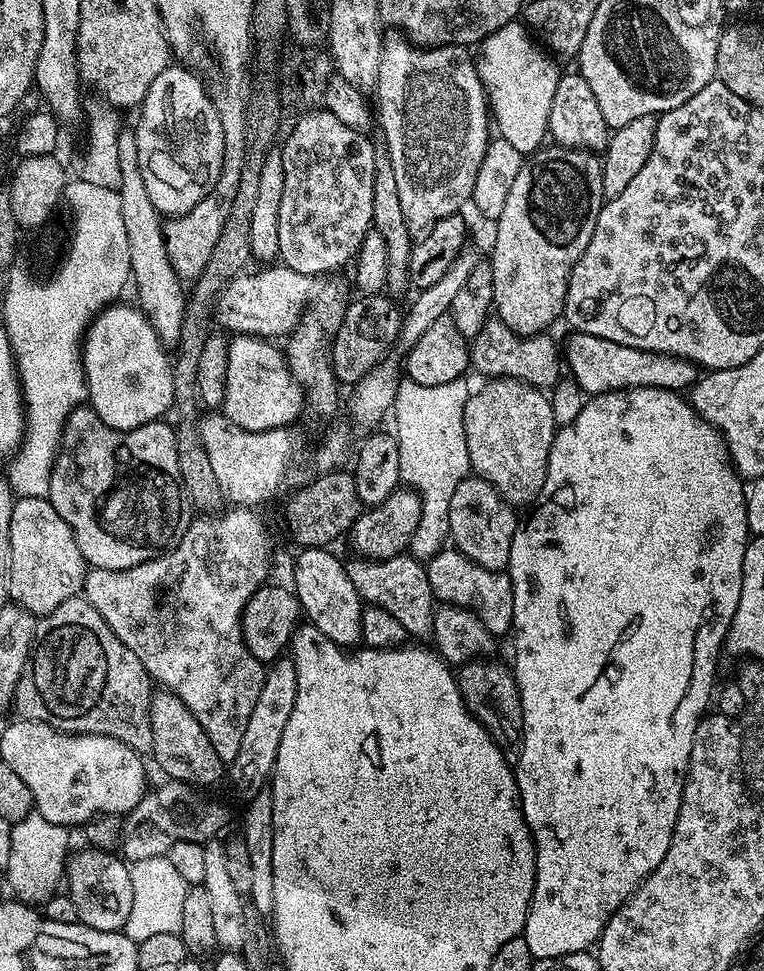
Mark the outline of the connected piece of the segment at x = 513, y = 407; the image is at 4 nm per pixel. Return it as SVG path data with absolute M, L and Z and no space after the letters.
M489 379L469 395L464 429L472 472L495 486L509 504L531 505L546 482L550 446L558 431L549 397L521 380Z

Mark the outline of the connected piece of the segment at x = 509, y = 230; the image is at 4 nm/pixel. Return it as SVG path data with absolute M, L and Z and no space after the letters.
M544 146L523 161L518 176L514 178L510 192L506 196L502 214L494 221L496 237L492 240L490 263L494 274L494 298L492 307L495 315L510 330L519 336L539 336L549 331L548 327L564 315L564 299L568 289L568 279L572 268L582 258L598 214L604 207L602 190L601 157L587 148L565 148Z

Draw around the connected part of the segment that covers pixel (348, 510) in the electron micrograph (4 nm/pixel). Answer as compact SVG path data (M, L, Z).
M328 470L320 474L324 476L298 489L285 506L284 520L288 523L288 532L300 543L301 549L328 548L331 540L351 531L354 521L360 515L362 505L357 494L355 475L349 471L340 471L344 470Z

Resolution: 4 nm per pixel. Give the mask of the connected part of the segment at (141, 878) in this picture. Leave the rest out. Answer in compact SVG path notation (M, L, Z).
M168 857L142 858L142 862L131 862L128 873L130 886L134 890L134 902L130 902L130 918L126 918L122 929L124 935L139 942L151 938L153 934L179 932L182 926L182 910L186 910L186 894L190 885L186 882L186 878L182 878L182 874L178 874L178 870L168 861Z

